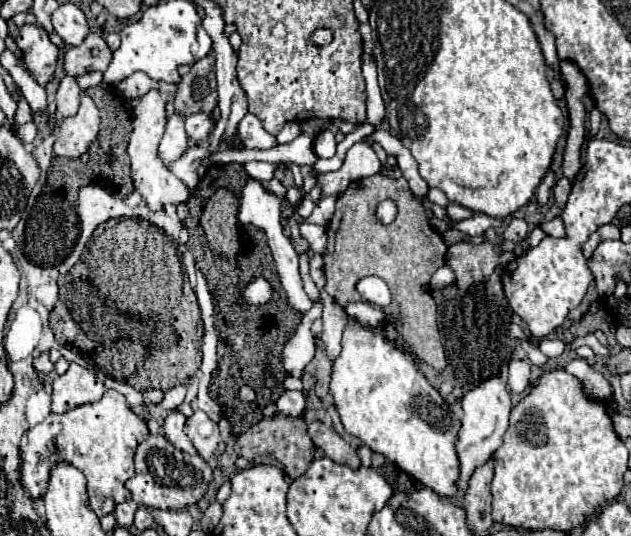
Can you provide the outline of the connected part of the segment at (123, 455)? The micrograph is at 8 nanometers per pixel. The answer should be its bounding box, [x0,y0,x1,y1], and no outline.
[20,390,148,518]

